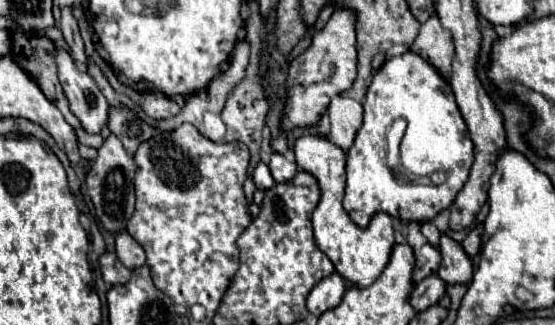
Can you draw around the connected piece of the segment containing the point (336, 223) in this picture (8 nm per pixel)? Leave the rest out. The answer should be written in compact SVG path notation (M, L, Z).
M303 135L293 145L295 163L311 173L321 187L321 201L313 211L313 231L317 247L333 261L335 269L353 285L367 287L371 285L391 257L391 247L395 245L391 217L387 213L375 213L367 227L359 227L343 209L343 191L345 191L345 151L331 143L325 137Z

